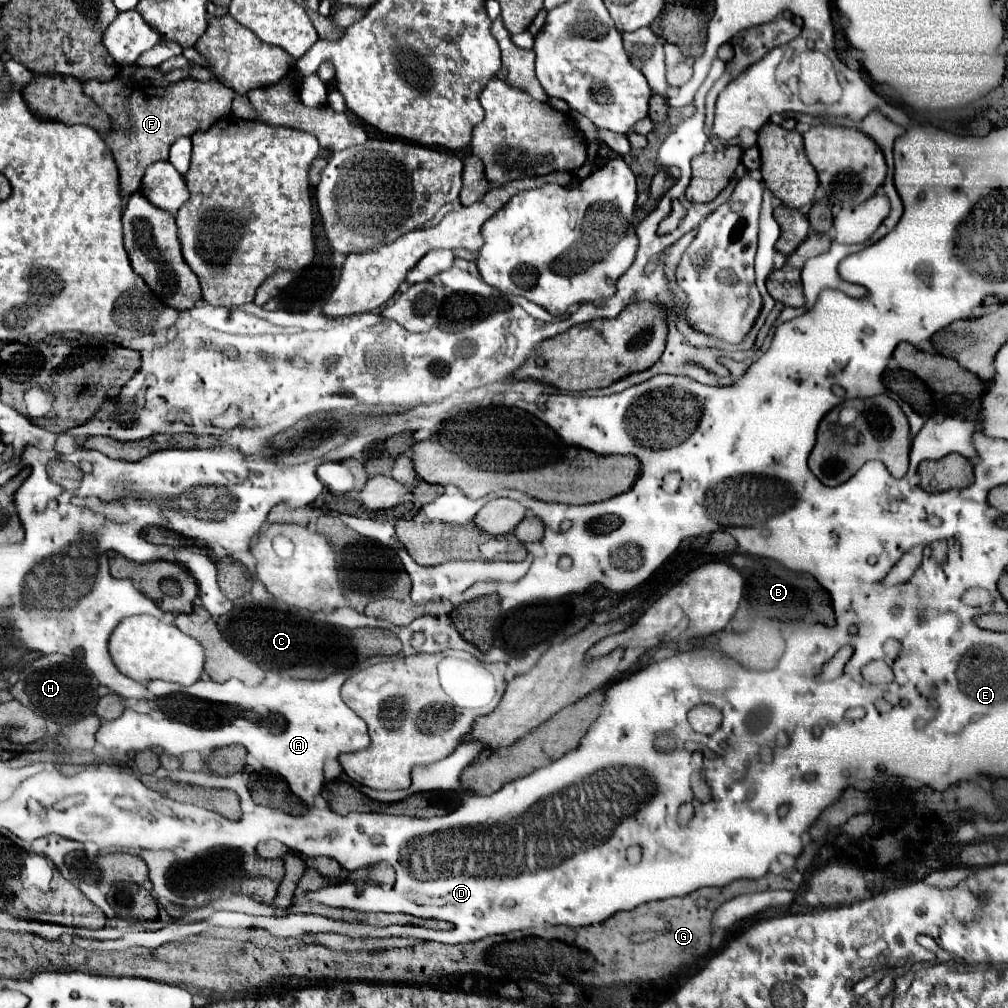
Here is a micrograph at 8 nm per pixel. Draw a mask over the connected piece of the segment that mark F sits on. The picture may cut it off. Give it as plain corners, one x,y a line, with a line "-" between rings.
184,79
166,87
134,87
132,93
128,95
128,99
124,99
126,111
128,111
128,119
130,125
126,127
116,127
112,129
108,135
104,135
106,147
112,151
112,157
118,165
120,171
120,187
124,193
136,193
140,189
140,179
146,171
148,165
152,165
154,161
168,161
168,151
174,143
174,139
180,137
192,137
196,131
208,131
214,123
218,123
222,117
226,117
230,113
234,101
234,91
230,91
226,85
222,85
218,79
210,79
206,83
194,81
194,79

